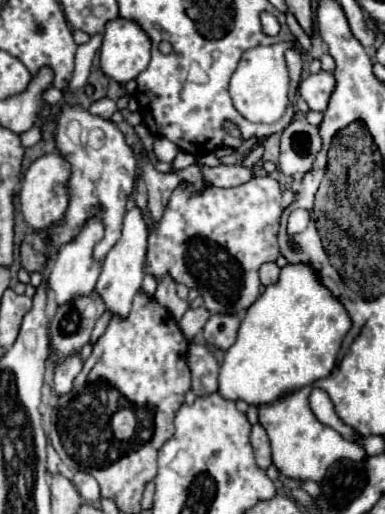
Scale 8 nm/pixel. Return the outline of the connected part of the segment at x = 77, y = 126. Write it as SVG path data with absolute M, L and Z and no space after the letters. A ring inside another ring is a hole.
M65 104L57 116L57 132L55 132L55 146L59 154L69 162L71 166L71 178L67 182L69 191L69 206L65 212L65 220L53 228L53 248L45 244L45 236L37 236L37 232L31 232L23 238L21 242L21 268L39 274L47 274L47 262L53 260L59 252L61 244L71 242L81 226L85 224L87 218L97 216L105 224L105 236L95 244L93 248L93 258L103 262L105 254L113 248L113 244L121 238L121 226L123 226L123 216L125 216L125 204L129 194L133 192L133 184L137 178L137 164L133 158L131 148L125 142L125 136L121 130L111 122L101 116L89 114L81 106L69 106ZM93 128L103 130L105 134L105 144L95 150L89 146L87 138Z

